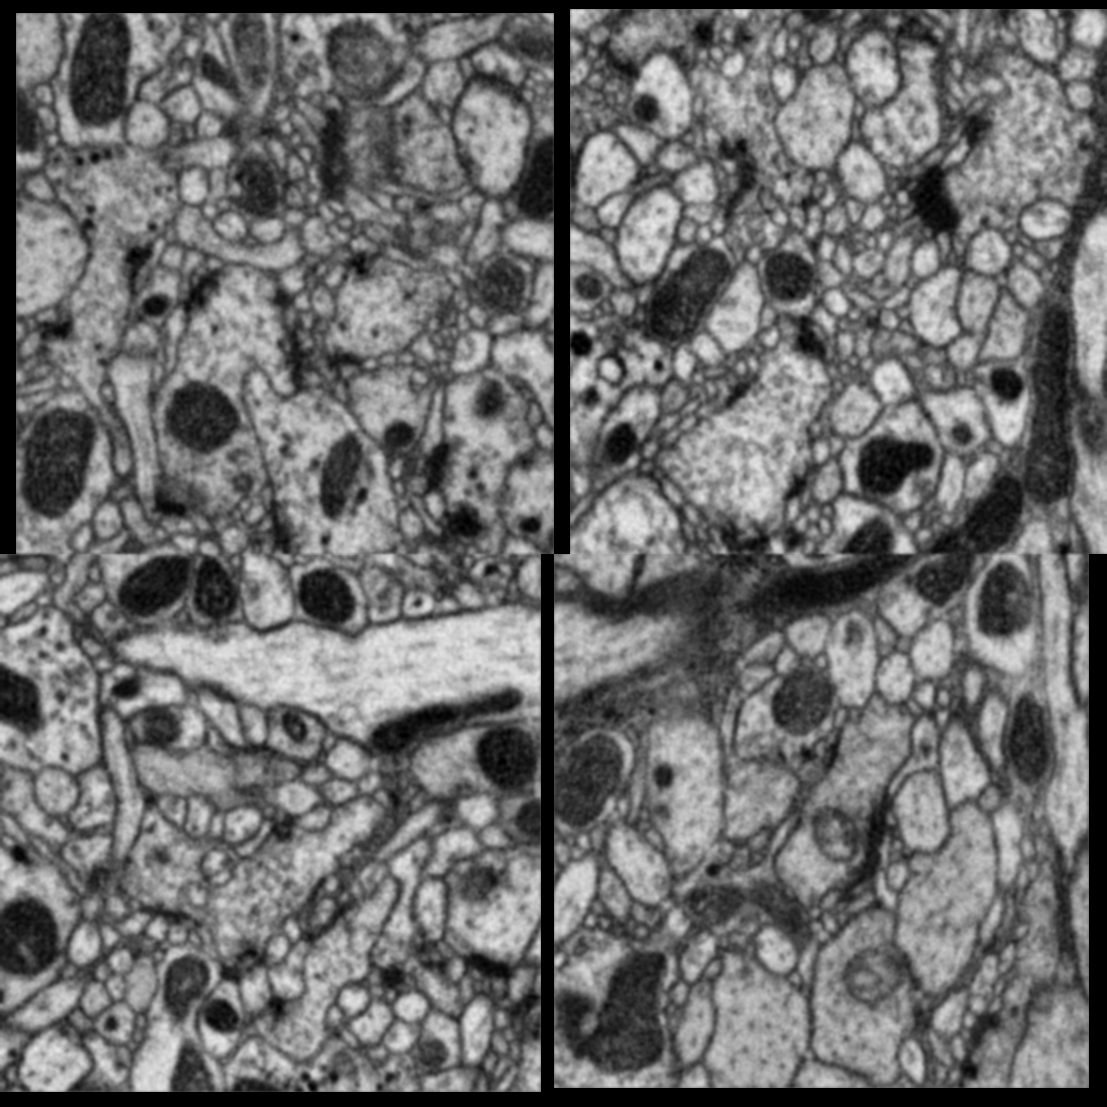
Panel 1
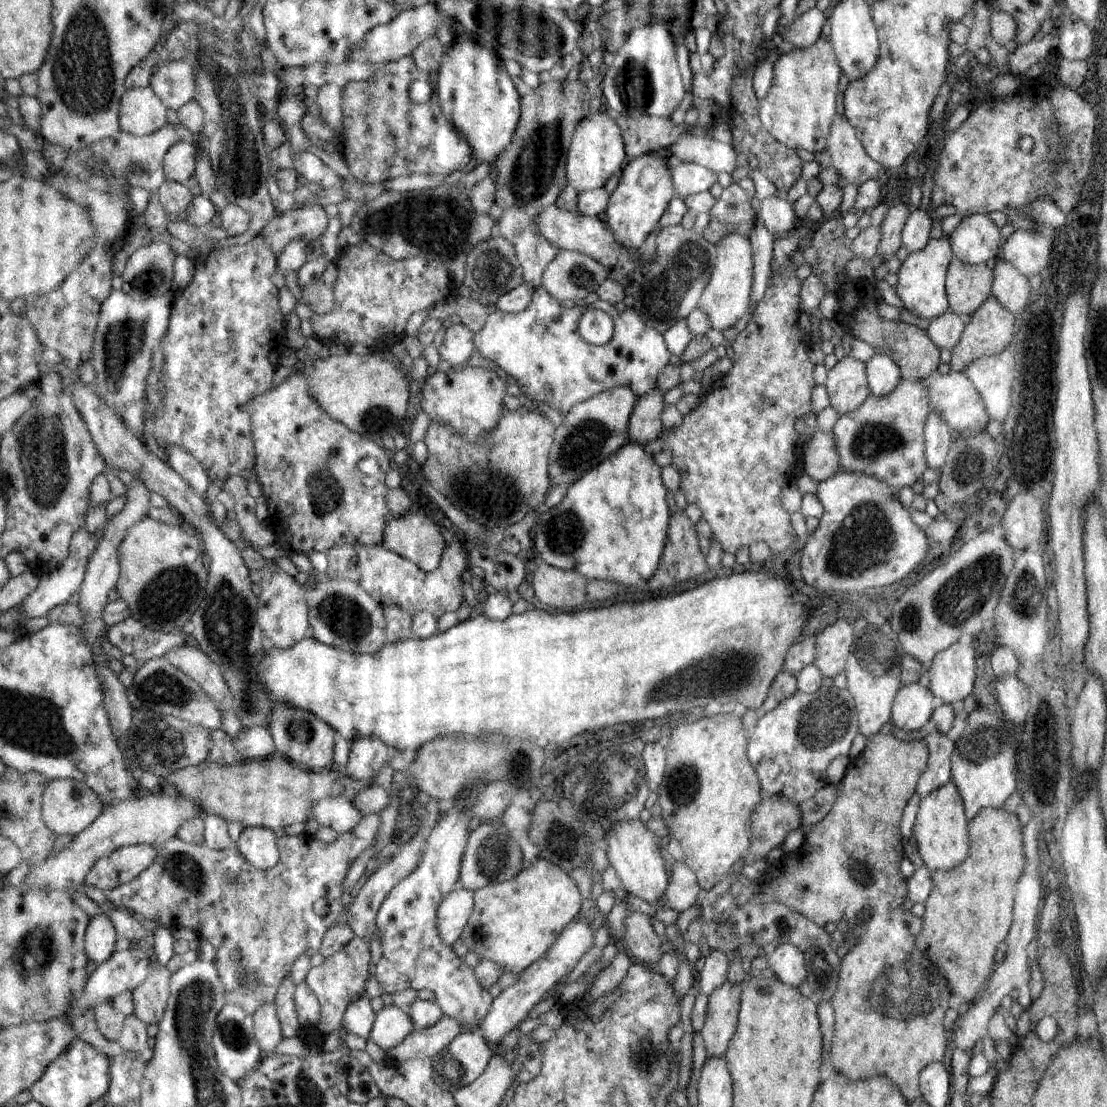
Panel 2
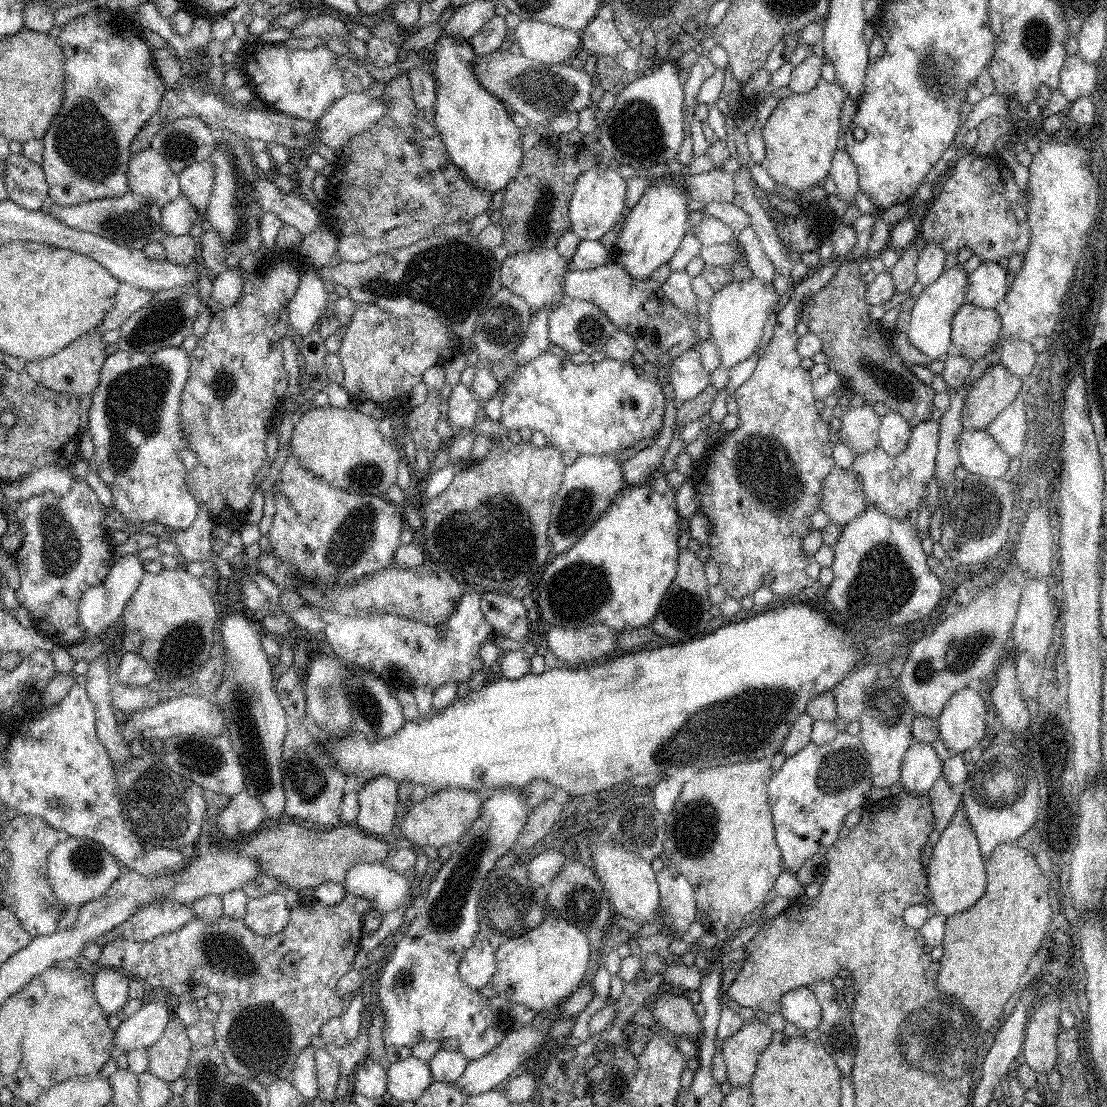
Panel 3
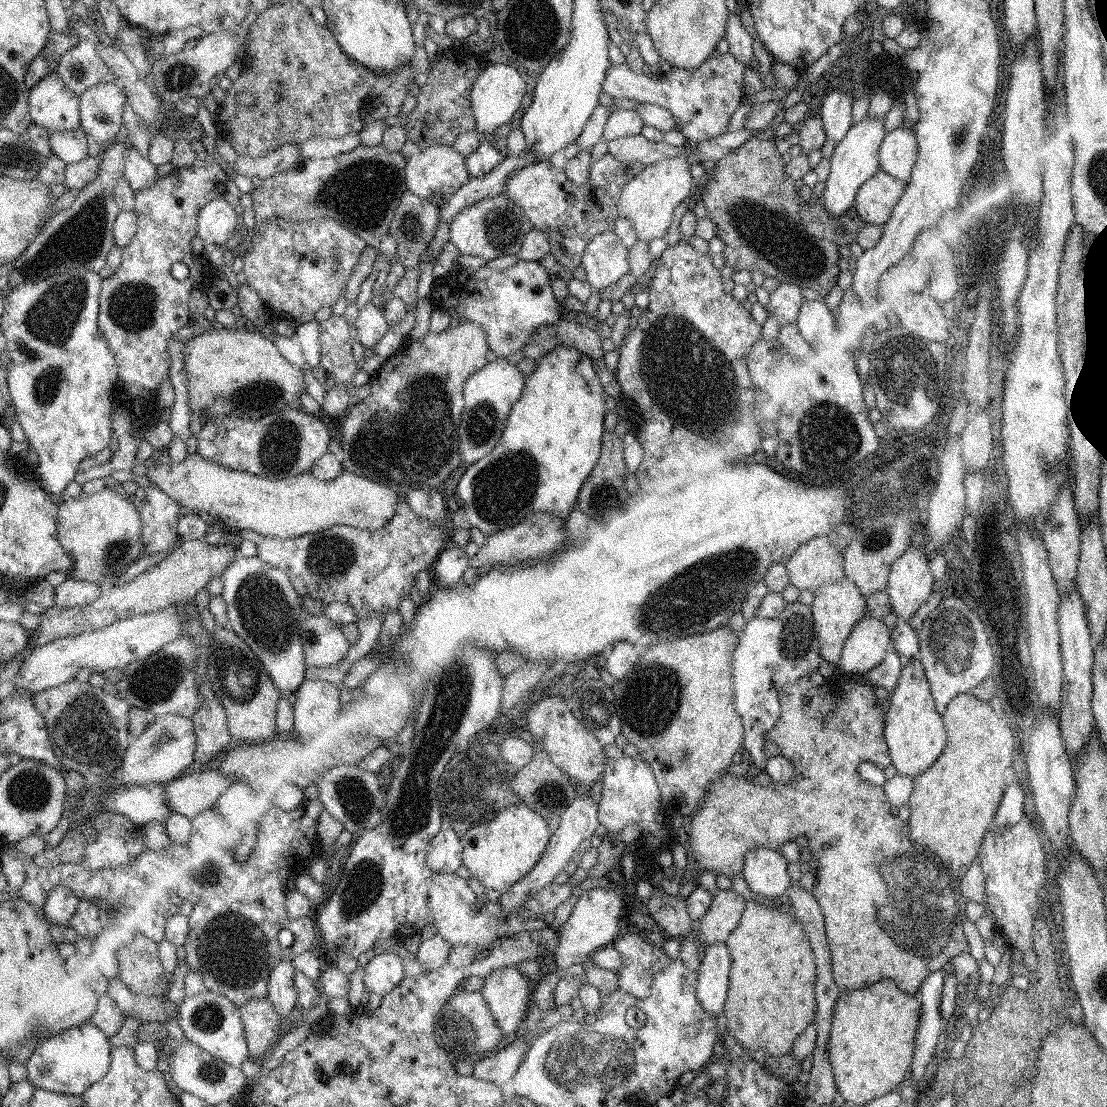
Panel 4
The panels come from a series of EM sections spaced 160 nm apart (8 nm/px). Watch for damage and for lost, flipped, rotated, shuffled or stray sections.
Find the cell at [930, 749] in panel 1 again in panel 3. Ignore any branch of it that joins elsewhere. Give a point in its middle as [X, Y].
[944, 803]

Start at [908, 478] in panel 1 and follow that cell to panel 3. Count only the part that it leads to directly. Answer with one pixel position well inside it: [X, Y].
[896, 484]

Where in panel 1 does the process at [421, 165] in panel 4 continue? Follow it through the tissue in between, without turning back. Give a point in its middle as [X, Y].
[545, 300]

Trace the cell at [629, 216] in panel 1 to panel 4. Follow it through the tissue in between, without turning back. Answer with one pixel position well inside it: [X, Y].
[566, 94]

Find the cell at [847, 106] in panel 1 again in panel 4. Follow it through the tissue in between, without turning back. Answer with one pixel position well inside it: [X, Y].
[685, 24]

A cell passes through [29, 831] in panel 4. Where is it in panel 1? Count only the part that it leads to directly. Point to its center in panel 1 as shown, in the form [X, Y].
[58, 792]

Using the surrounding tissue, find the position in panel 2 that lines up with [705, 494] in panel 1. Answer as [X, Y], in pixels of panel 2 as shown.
[689, 485]

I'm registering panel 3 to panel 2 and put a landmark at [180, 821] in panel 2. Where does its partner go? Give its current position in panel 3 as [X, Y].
[192, 883]

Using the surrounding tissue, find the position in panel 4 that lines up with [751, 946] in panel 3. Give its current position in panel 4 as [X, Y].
[712, 824]

